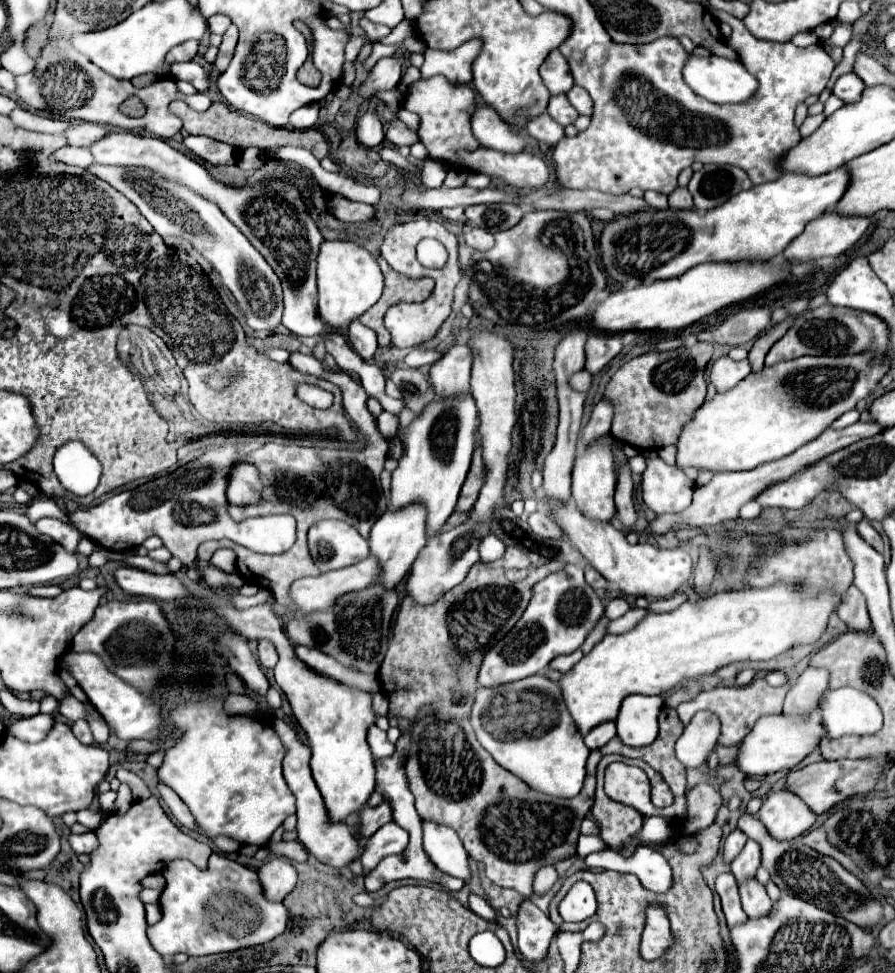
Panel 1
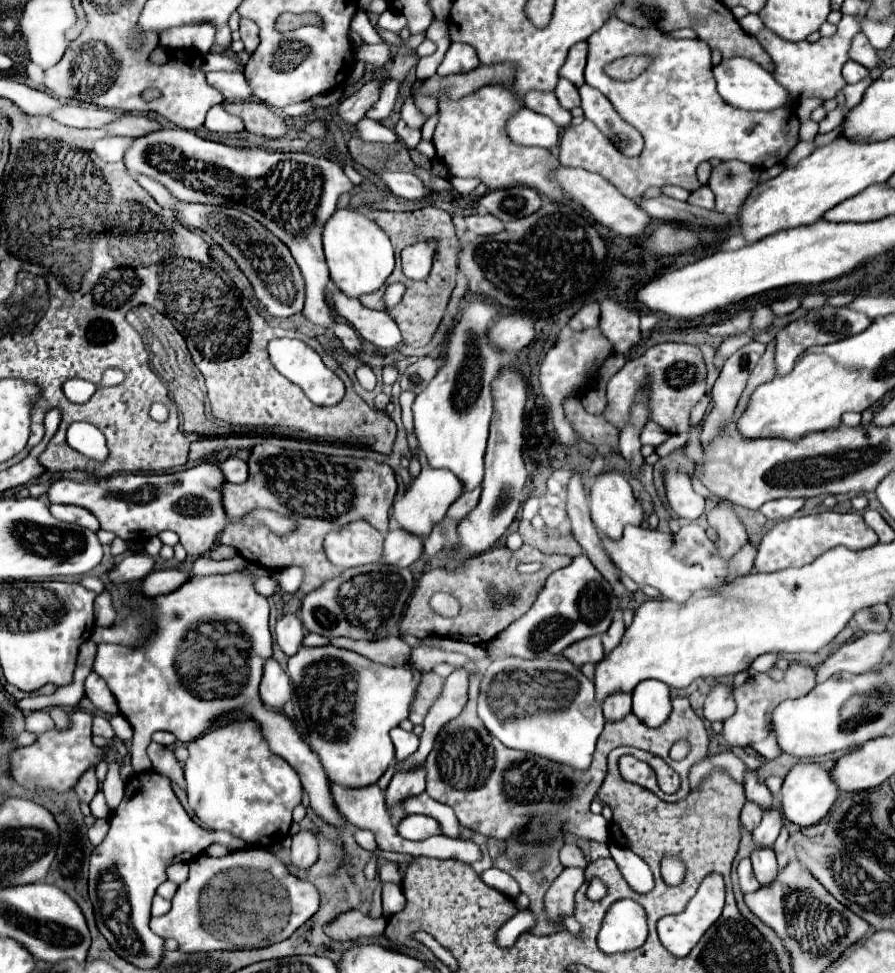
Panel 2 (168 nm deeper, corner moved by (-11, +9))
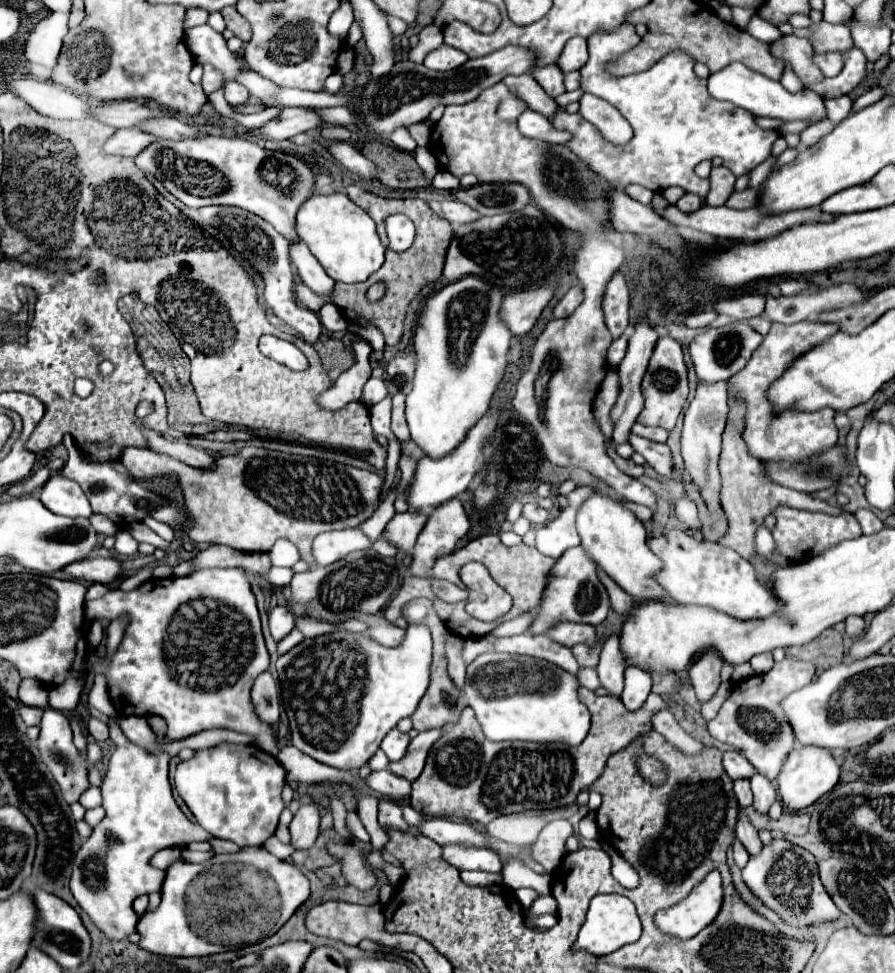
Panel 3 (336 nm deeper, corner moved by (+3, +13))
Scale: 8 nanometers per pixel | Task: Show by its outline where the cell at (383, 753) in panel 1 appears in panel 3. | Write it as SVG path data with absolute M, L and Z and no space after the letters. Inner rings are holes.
M392 729L392 731L384 737L380 749L388 755L390 761L400 761L400 759L406 755L408 743L410 743L408 733L400 733L398 729Z

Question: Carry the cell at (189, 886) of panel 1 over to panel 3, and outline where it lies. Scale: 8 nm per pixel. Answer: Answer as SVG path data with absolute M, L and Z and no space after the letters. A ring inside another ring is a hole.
M244 847L240 853L216 855L214 859L198 865L176 861L166 871L160 907L154 913L146 913L136 925L136 931L140 935L138 945L150 953L164 957L206 957L230 949L234 951L248 947L274 935L306 901L308 895L310 885L306 875L294 863L274 857L264 847Z

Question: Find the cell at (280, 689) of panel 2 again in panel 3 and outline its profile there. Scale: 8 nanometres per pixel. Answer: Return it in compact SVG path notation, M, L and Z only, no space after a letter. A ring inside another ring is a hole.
M268 671L258 675L258 679L254 681L252 703L254 703L256 715L262 723L266 723L266 725L278 723L278 713L280 713L278 687L276 687L276 681L272 679L272 675Z

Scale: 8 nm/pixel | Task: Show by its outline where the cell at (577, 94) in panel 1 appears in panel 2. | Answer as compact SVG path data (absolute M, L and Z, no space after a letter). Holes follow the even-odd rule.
M582 85L580 87L582 97L582 109L586 119L590 119L624 155L634 157L642 151L642 135L620 119L620 115L614 111L612 103L594 87Z

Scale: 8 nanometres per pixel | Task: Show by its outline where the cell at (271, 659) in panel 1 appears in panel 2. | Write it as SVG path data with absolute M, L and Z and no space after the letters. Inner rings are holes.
M284 615L278 623L276 623L276 643L278 647L288 655L292 657L298 647L302 645L302 639L304 639L304 627L302 627L302 621L296 617L296 615Z

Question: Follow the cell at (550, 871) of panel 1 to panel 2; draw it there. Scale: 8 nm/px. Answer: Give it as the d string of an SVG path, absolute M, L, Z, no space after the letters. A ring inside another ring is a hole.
M564 845L560 849L560 863L564 867L582 867L582 869L588 865L588 861L584 859L582 851L576 845Z

